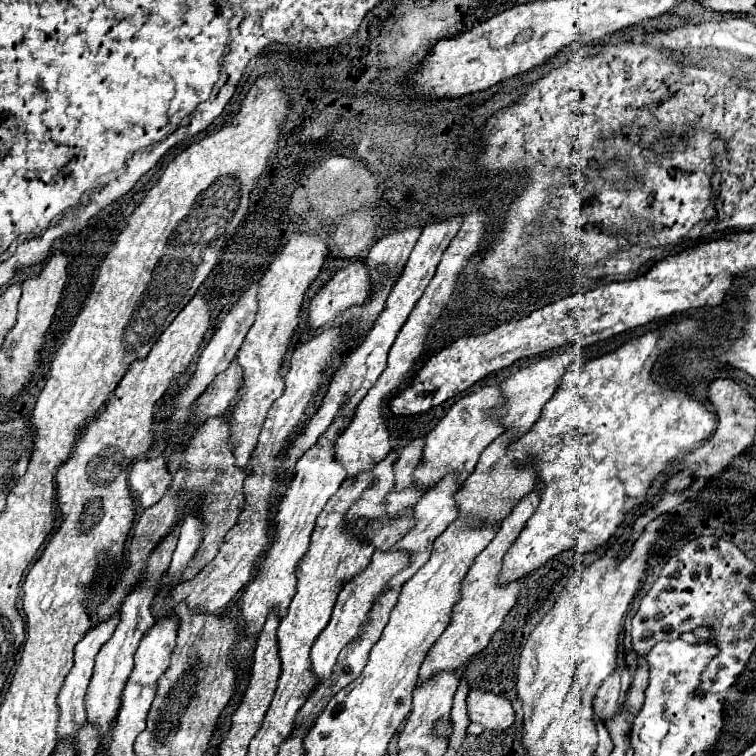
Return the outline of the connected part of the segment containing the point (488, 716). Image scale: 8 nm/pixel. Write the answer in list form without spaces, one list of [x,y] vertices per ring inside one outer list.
[[[472,689],[466,703],[468,703],[470,721],[480,723],[488,731],[502,733],[514,723],[512,703],[504,697],[484,693],[480,689]]]

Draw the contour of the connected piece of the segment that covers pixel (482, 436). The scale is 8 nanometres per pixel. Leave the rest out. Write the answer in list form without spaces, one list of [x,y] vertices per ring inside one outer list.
[[[498,385],[470,393],[462,397],[458,403],[454,403],[452,409],[446,413],[446,417],[440,419],[440,423],[434,427],[434,431],[428,433],[422,451],[422,465],[418,465],[418,469],[414,471],[414,483],[422,485],[422,491],[428,491],[434,489],[434,485],[438,485],[438,481],[442,481],[444,475],[454,473],[458,477],[456,483],[462,485],[466,477],[474,471],[480,453],[502,433],[498,421],[486,417],[486,409],[500,405],[502,393],[498,391]]]

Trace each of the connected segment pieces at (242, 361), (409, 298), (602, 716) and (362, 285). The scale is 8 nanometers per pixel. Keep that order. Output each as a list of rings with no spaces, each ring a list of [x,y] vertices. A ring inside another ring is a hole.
[[[294,233],[288,239],[288,245],[274,255],[270,267],[264,271],[262,279],[258,281],[258,311],[254,323],[236,355],[238,365],[242,367],[242,383],[238,389],[238,397],[232,403],[232,423],[230,423],[230,443],[234,447],[236,467],[244,469],[248,459],[256,447],[258,433],[266,419],[266,413],[274,399],[284,393],[284,355],[292,343],[292,337],[298,331],[302,321],[300,309],[304,295],[310,283],[318,277],[322,263],[328,255],[326,243],[318,235]]]
[[[460,217],[450,219],[450,221],[442,221],[442,223],[434,223],[424,227],[422,235],[418,237],[410,259],[404,267],[404,275],[396,281],[388,301],[386,301],[386,309],[380,313],[380,317],[376,319],[374,327],[368,331],[368,335],[364,337],[364,341],[352,349],[344,359],[342,365],[338,367],[338,371],[334,373],[328,393],[318,409],[318,413],[310,419],[310,423],[306,425],[306,429],[298,435],[298,439],[292,443],[292,447],[286,453],[286,461],[284,461],[284,479],[290,481],[294,477],[294,465],[298,461],[298,457],[302,457],[302,453],[306,453],[306,449],[310,449],[310,445],[314,445],[314,441],[318,441],[318,437],[322,437],[322,433],[326,433],[326,429],[332,425],[334,417],[338,417],[338,413],[346,413],[346,417],[352,417],[356,405],[362,401],[362,397],[366,395],[366,391],[376,383],[376,379],[380,377],[380,373],[386,369],[386,357],[388,351],[398,335],[398,331],[402,329],[404,321],[408,319],[412,307],[418,303],[418,299],[424,295],[424,289],[428,287],[428,283],[434,277],[434,271],[440,263],[440,257],[444,253],[444,249],[450,245],[450,241],[456,237],[456,233],[460,231]]]
[[[616,671],[604,681],[604,685],[598,689],[596,699],[594,699],[594,715],[600,721],[608,721],[620,711],[618,693],[620,693],[620,673]]]
[[[352,263],[338,271],[332,281],[310,299],[308,323],[312,327],[324,327],[348,307],[362,305],[370,295],[370,281],[372,277],[366,263]]]

